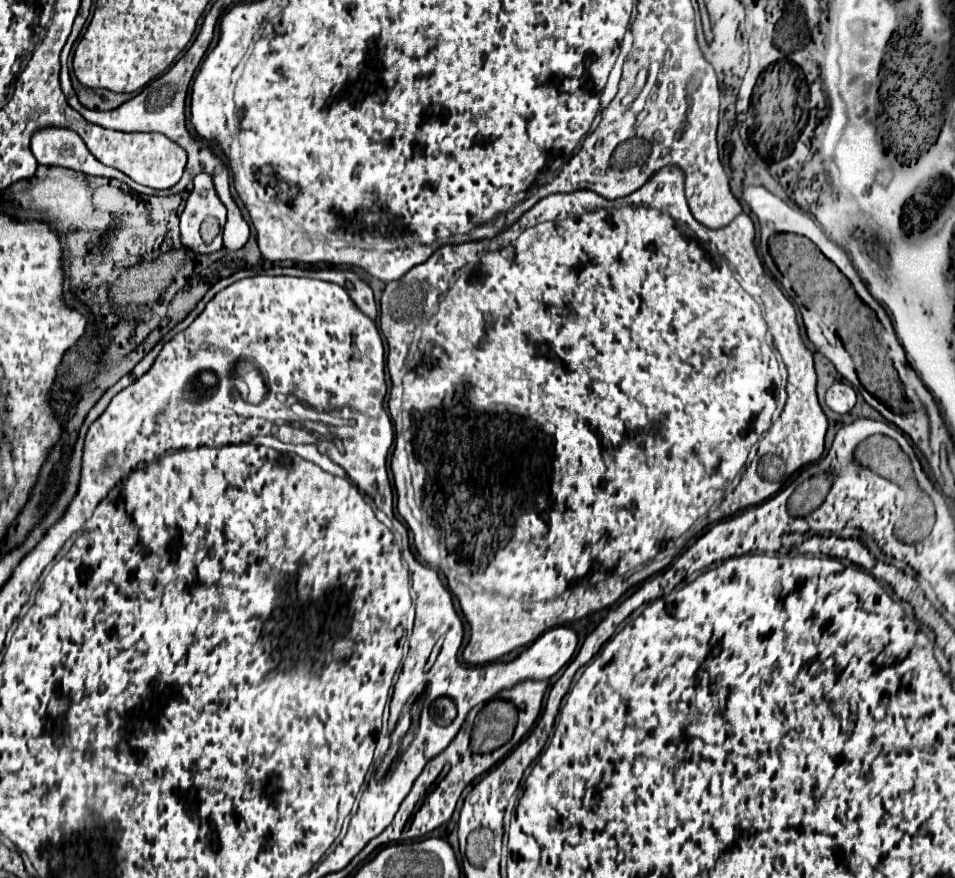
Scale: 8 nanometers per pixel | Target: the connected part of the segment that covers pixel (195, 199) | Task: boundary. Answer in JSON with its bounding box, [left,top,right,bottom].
[180,174,226,254]

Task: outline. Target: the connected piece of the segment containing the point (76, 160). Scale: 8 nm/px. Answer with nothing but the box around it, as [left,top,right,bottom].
[32,126,108,176]

